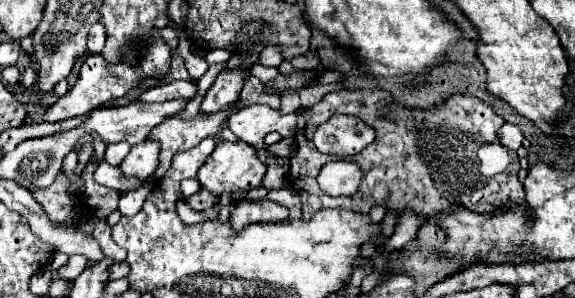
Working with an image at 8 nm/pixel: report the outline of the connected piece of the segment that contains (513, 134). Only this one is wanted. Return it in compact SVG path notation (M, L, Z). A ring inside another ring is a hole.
M505 123L505 125L499 129L499 141L501 141L501 145L505 145L507 149L517 151L517 149L523 145L523 139L525 139L523 131L521 131L519 127L511 125L511 123Z

